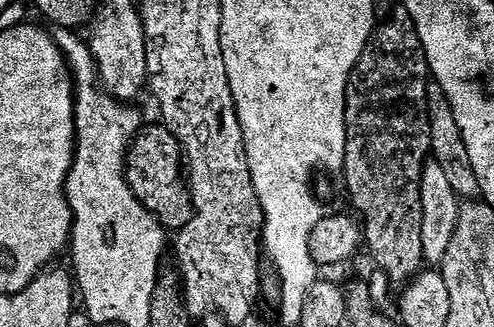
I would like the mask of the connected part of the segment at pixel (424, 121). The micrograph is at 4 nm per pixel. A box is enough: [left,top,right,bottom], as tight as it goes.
[341,16,431,288]

